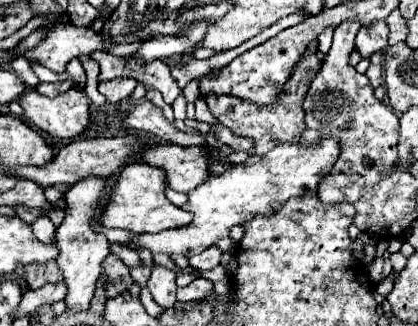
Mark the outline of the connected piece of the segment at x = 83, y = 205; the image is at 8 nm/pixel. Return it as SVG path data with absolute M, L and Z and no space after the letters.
M85 177L81 181L77 181L75 185L69 187L69 191L65 193L65 219L63 223L57 227L57 247L59 247L59 269L63 271L63 281L67 283L67 307L69 309L87 309L93 293L95 293L95 283L101 275L101 263L105 261L105 257L111 253L109 251L109 241L105 235L93 231L91 221L95 219L99 201L107 195L107 177Z

